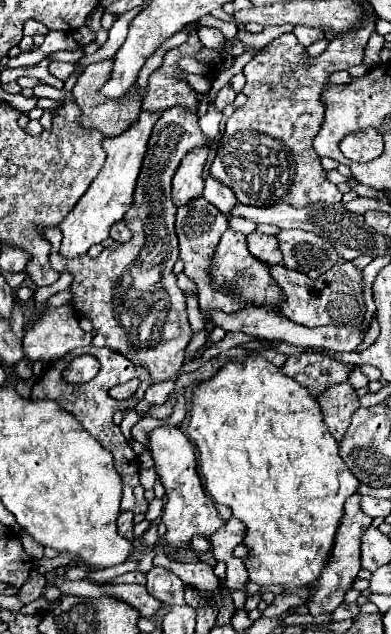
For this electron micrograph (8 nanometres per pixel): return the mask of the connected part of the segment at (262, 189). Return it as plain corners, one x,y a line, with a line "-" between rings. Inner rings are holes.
367,16
361,28
349,30
329,42
323,54
309,58
305,56
305,48
297,42
293,32
287,32
275,40
271,40
261,54
257,54
249,64
245,64
243,74
247,84
243,94
247,94
247,102
239,108
229,120
227,128
219,140
217,156
209,168
211,176
229,186
241,204
249,206
273,206
277,202
285,202
289,206
307,206
311,202
337,204
341,202
341,192
335,184
325,178
325,170
319,162
319,154
313,150
311,142
323,122
323,104
319,100
323,84
327,84
327,76
335,70
347,70
355,64
363,62
363,52
369,42
369,36
375,32
375,16

